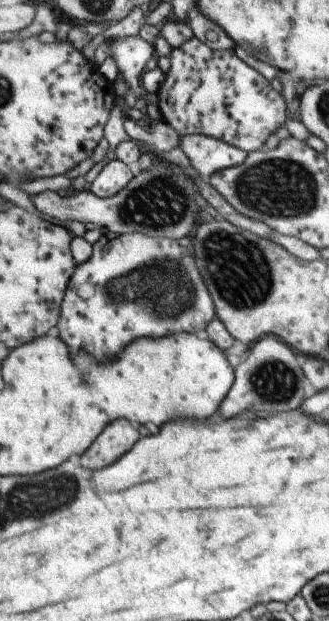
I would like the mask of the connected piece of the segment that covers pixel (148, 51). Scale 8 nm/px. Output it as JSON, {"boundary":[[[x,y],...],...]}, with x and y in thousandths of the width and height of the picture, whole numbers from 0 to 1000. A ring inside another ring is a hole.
{"boundary":[[[429,58],[347,61],[337,72],[343,93],[359,103],[359,121],[404,147],[410,158],[444,151],[432,126],[456,95],[477,93],[468,74]]]}

